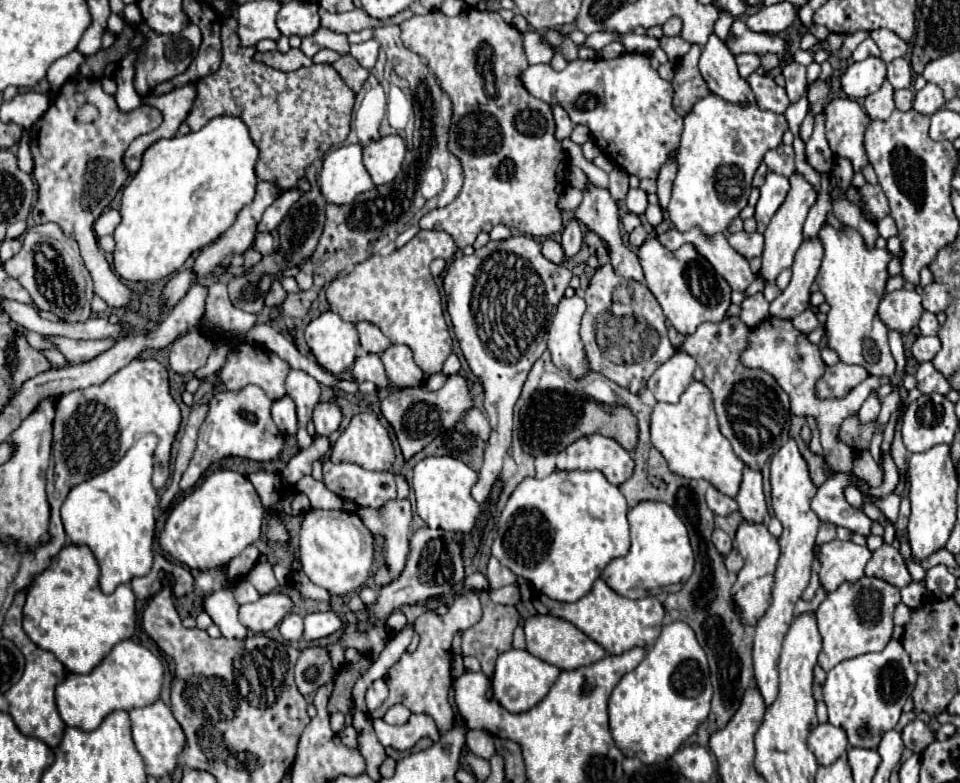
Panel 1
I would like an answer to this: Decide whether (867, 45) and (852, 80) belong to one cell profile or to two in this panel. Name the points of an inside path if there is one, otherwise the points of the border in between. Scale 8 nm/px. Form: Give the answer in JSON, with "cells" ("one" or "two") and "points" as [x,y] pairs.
{"cells":"two","points":[[850,62],[859,62],[869,57],[880,57]]}

